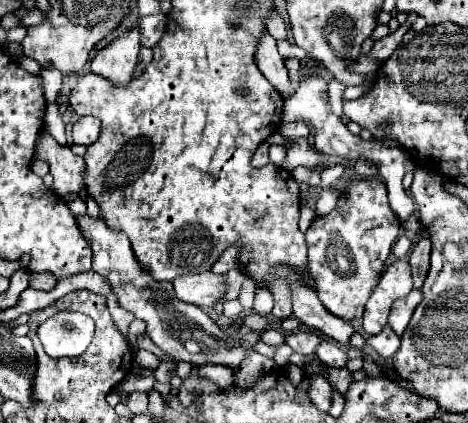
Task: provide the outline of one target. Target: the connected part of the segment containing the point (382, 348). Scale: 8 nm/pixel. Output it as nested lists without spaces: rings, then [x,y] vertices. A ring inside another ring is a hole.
[[[385,325],[385,329],[383,329],[379,335],[369,337],[367,343],[369,343],[383,359],[391,359],[391,357],[397,353],[399,345],[401,345],[399,337],[393,333],[393,329],[391,329],[389,325]]]

